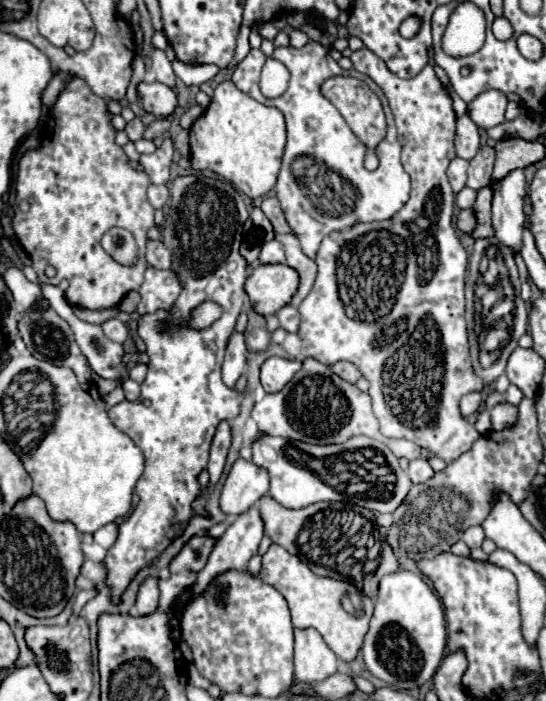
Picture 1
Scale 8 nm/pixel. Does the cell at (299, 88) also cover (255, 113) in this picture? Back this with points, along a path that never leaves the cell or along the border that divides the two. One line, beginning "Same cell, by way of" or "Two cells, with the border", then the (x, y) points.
Two cells, with the border (231, 80), (248, 96), (255, 98), (266, 106), (278, 108), (284, 115), (287, 128), (287, 144), (274, 191)

